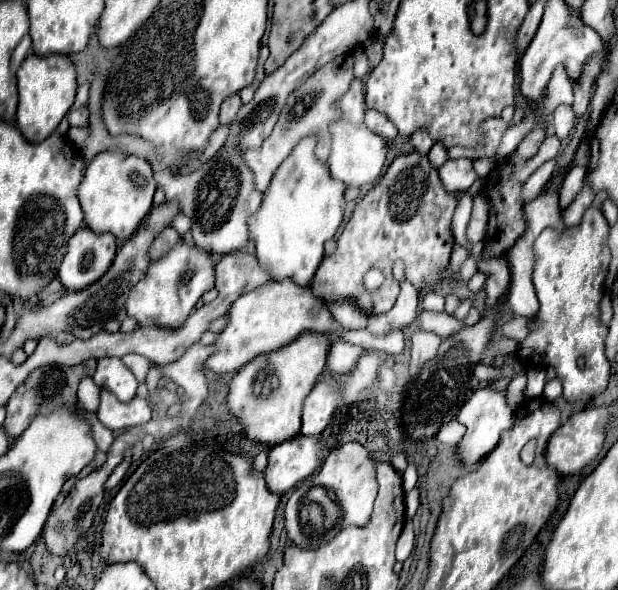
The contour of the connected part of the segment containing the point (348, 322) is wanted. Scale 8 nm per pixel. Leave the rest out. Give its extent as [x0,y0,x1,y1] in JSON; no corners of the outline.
[327,302,369,330]

